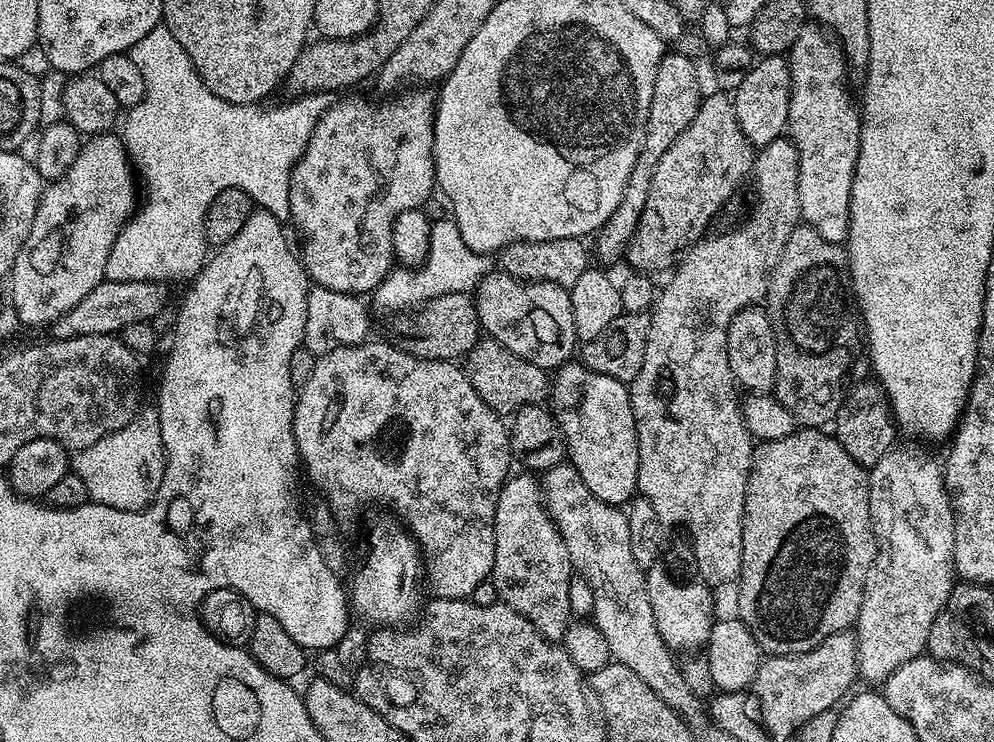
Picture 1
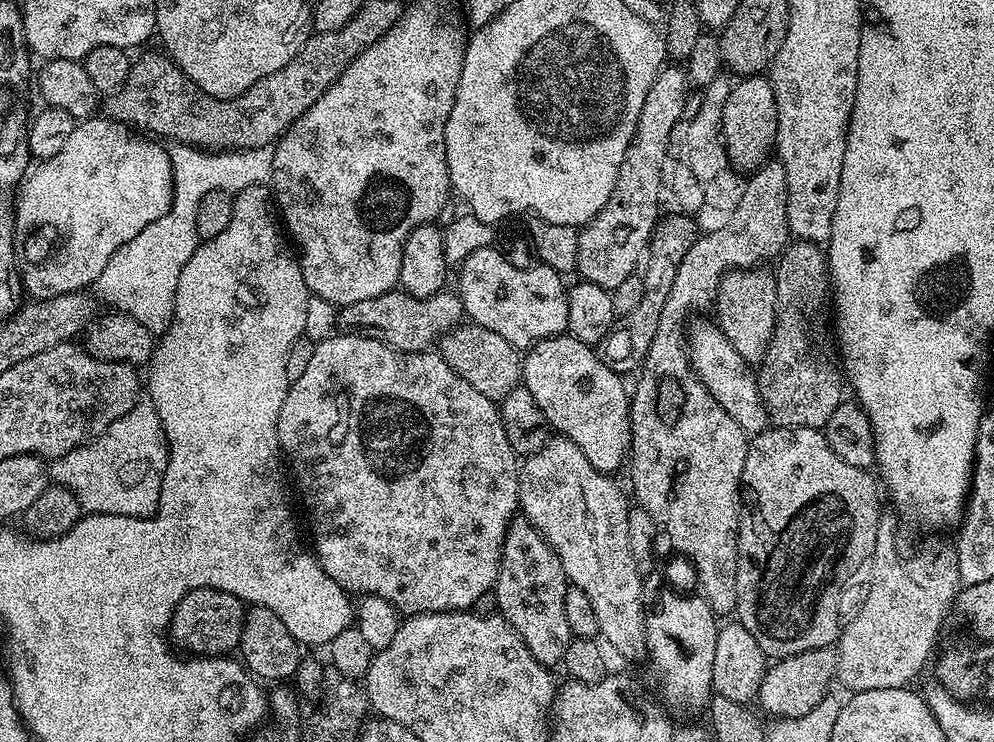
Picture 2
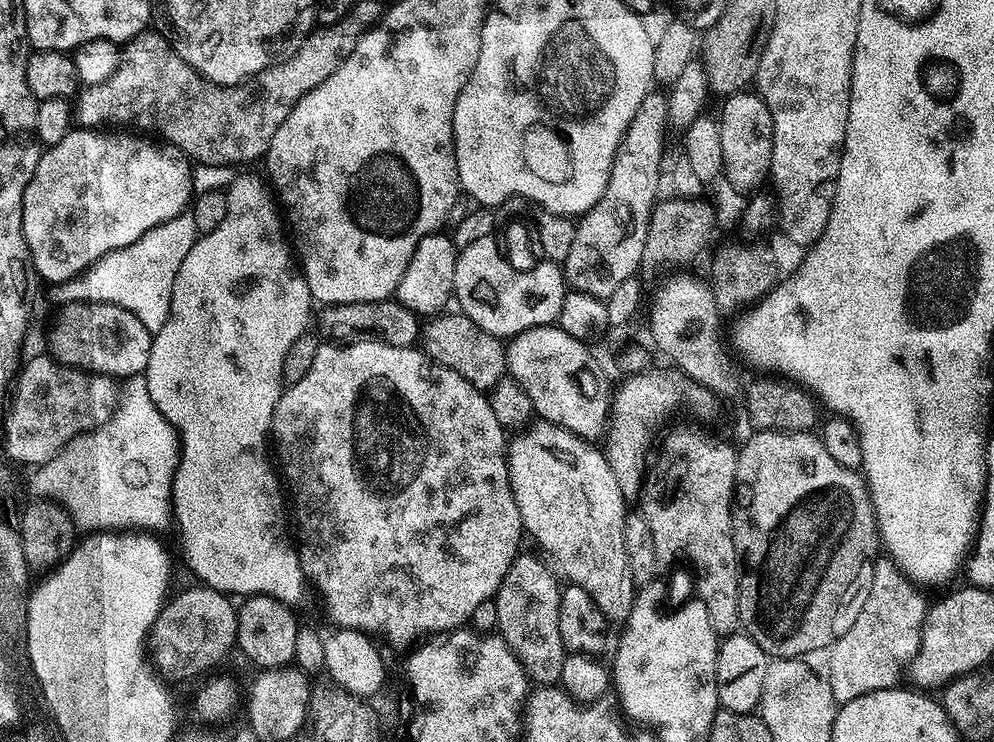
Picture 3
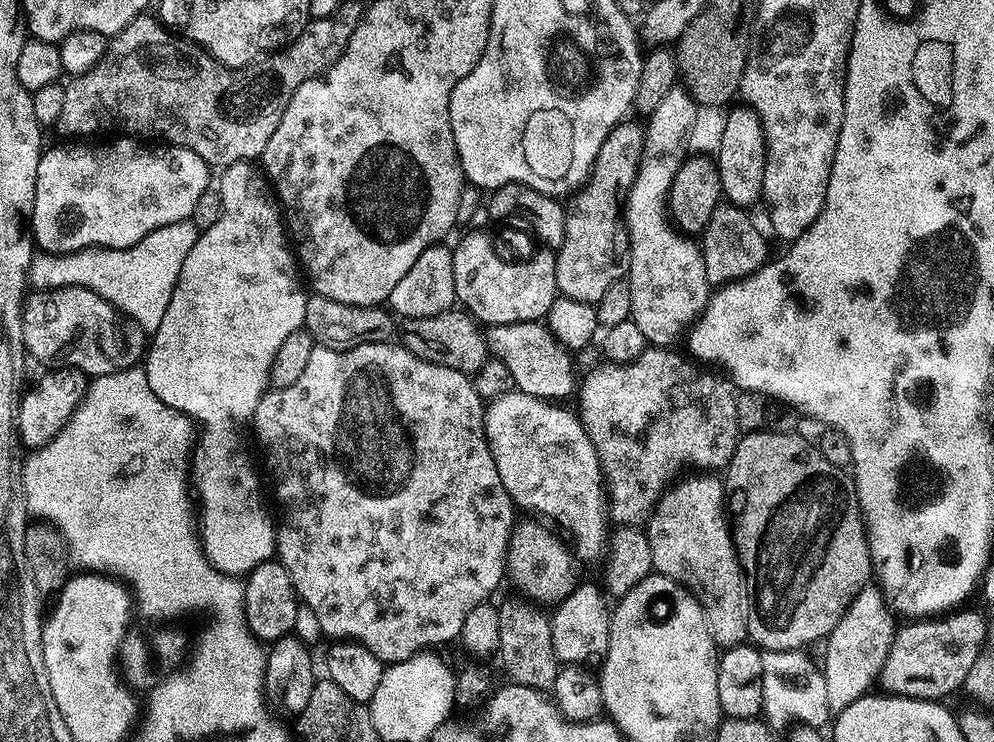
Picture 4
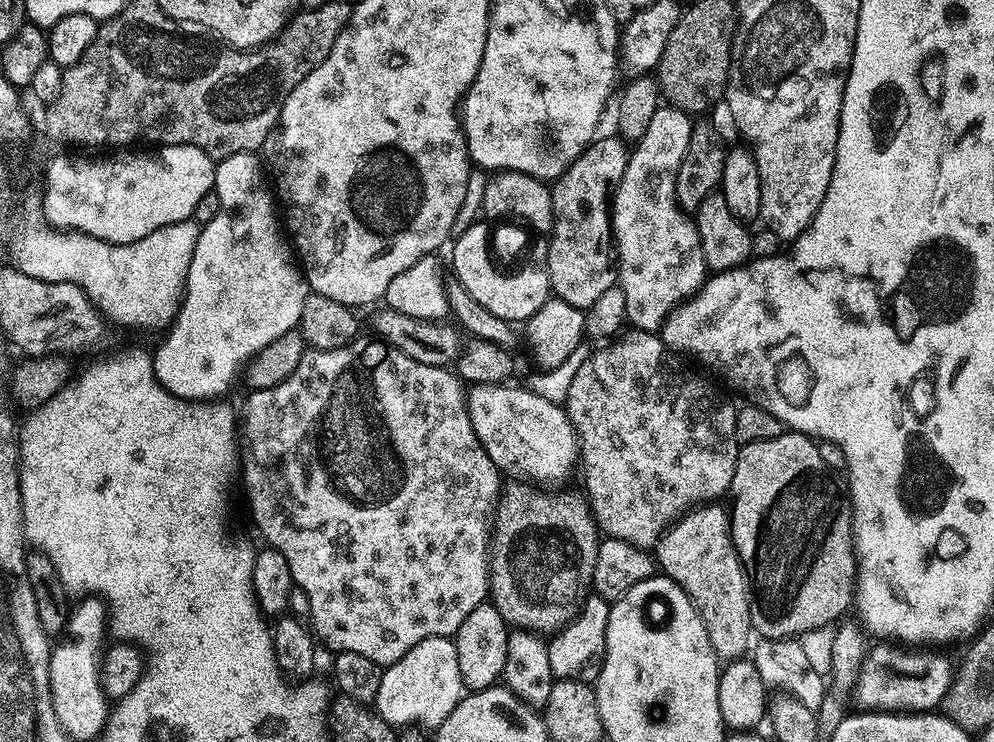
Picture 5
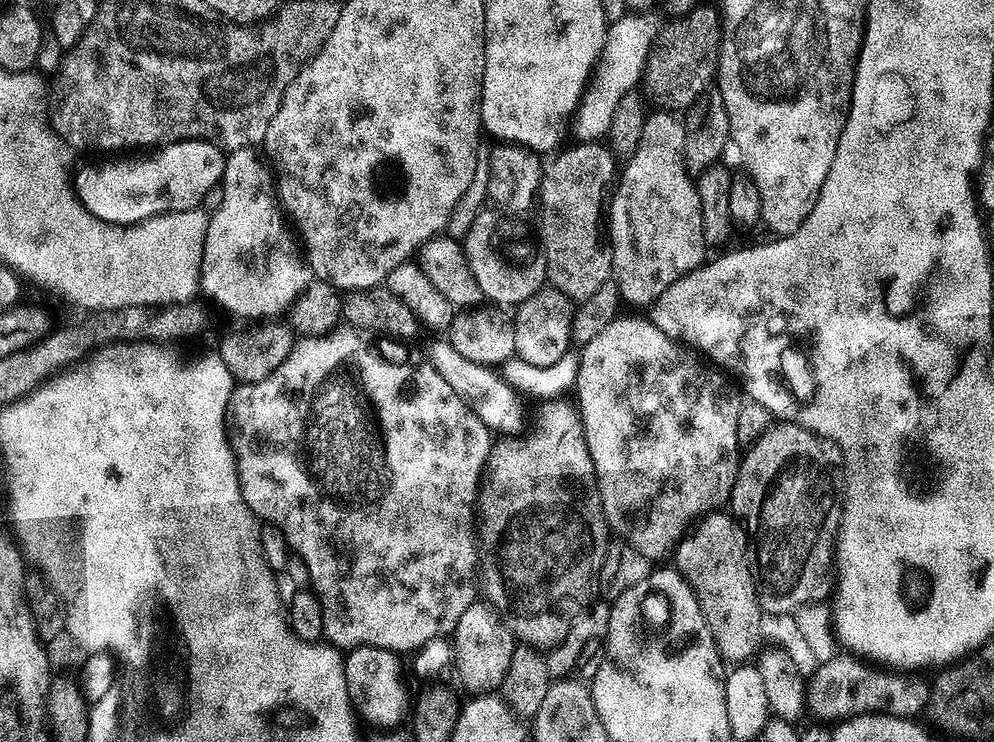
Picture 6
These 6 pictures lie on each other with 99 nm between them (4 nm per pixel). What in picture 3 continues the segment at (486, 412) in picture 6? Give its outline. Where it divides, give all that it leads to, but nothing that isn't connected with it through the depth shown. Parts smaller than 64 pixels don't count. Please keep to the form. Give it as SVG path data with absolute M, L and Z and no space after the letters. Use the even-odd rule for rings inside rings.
M532 422L523 429L521 436L507 441L508 477L512 483L514 502L518 502L518 514L524 523L524 531L533 536L556 559L555 567L565 572L571 583L582 586L598 602L602 614L609 621L628 619L634 599L632 571L626 558L624 518L626 498L614 478L614 470L595 443L575 436L570 430L547 422Z

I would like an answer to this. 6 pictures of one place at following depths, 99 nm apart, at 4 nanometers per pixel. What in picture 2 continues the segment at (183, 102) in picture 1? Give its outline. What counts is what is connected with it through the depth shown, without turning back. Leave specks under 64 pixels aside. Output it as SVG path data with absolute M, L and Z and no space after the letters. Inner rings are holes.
M173 143L168 148L172 163L172 205L162 218L150 222L142 234L126 242L128 248L197 248L201 243L195 219L199 203L207 191L218 190L235 194L250 186L267 185L272 178L272 151L267 148L239 150L205 150L193 144Z

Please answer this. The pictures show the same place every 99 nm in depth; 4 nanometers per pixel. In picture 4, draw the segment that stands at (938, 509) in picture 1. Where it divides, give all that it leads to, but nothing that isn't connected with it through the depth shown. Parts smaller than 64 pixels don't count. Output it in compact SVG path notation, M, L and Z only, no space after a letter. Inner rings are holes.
M877 587L863 588L850 602L850 606L842 614L838 626L826 638L824 648L824 664L822 671L826 682L826 706L829 713L838 714L846 710L858 698L869 695L868 688L877 679L882 662L886 660L888 648L892 644L894 627L893 617L883 600L883 593Z

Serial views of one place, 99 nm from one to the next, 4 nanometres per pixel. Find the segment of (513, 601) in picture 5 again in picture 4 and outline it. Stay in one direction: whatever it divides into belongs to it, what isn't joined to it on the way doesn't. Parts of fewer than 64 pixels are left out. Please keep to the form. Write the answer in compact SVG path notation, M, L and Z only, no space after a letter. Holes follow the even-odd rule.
M524 518L515 525L508 539L508 554L506 559L506 576L521 592L525 601L536 606L561 604L575 590L578 583L576 577L576 560L573 549L568 548L547 528L547 523L536 518Z

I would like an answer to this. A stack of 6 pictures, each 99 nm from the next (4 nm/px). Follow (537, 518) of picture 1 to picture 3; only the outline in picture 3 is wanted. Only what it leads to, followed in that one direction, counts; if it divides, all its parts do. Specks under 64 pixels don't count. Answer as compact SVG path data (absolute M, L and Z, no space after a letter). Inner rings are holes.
M517 555L506 578L502 578L502 586L496 591L494 599L498 622L495 631L506 642L506 646L510 646L533 685L556 686L560 682L562 662L566 655L562 633L558 631L558 606L562 588L556 585L551 567L548 569L536 556L524 555Z

